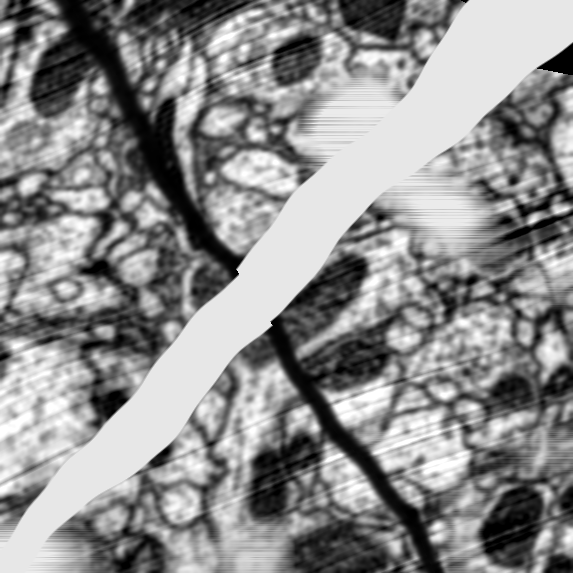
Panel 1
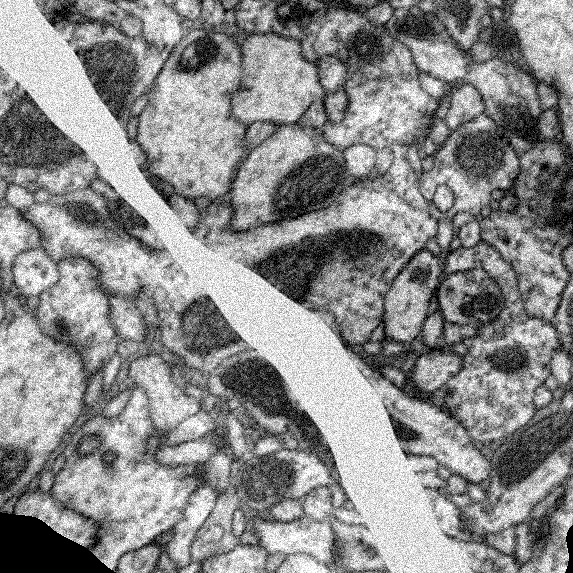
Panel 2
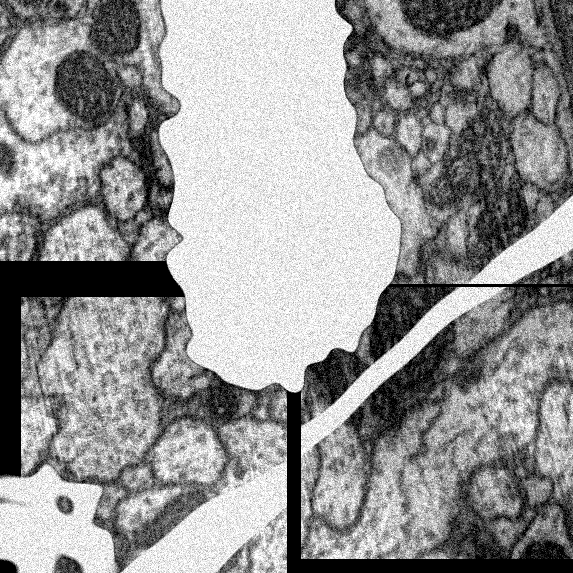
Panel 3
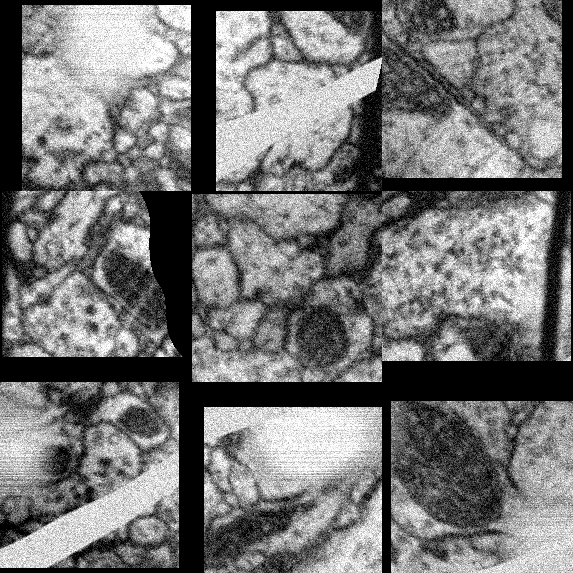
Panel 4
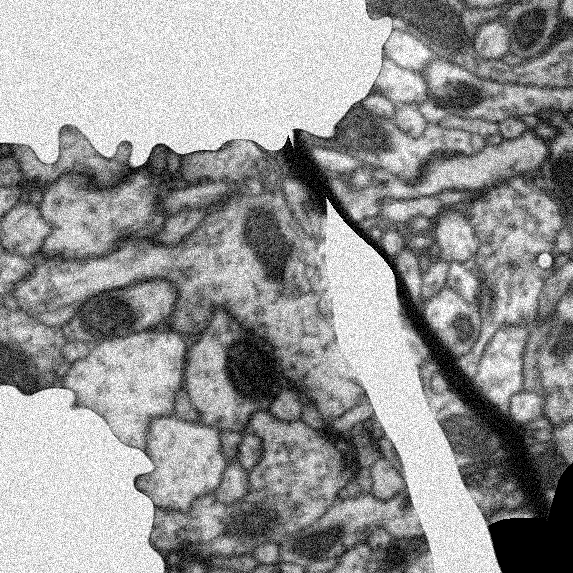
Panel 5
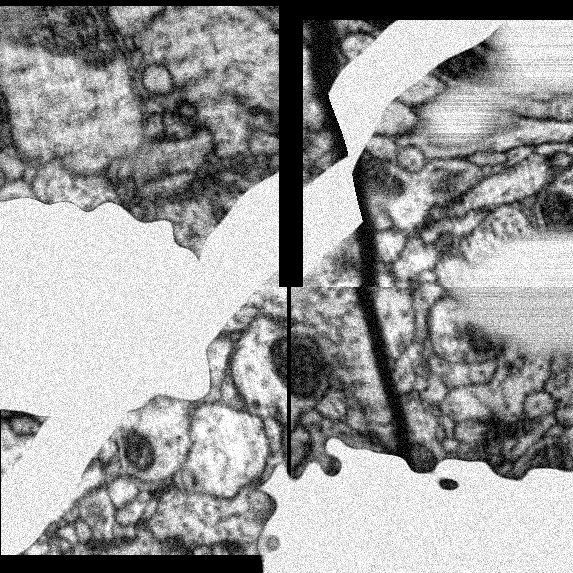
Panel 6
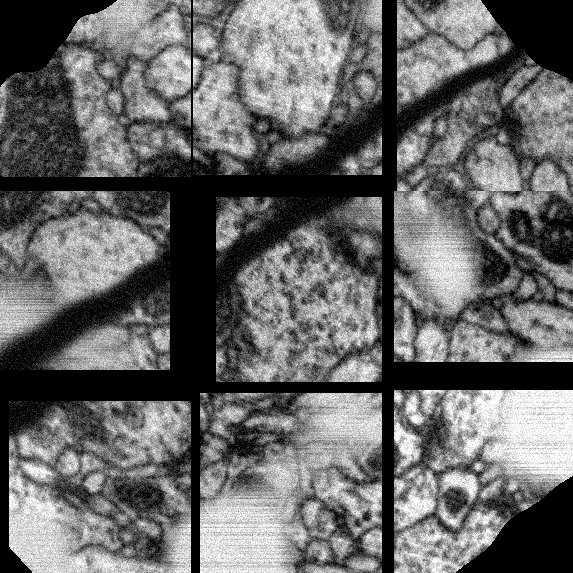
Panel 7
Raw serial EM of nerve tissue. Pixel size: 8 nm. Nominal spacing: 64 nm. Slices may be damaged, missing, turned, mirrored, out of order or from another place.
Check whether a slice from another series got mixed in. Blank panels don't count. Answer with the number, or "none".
3

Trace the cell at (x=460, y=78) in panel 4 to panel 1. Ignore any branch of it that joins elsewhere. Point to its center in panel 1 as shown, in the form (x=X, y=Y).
(x=5, y=269)

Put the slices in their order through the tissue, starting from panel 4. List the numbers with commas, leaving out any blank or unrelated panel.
4, 7, 6, 5, 2, 1

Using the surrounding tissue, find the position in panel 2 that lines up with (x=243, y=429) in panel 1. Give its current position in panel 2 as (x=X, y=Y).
(x=123, y=273)

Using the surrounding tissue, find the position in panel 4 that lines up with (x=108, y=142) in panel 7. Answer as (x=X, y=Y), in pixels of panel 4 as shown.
(x=255, y=370)

